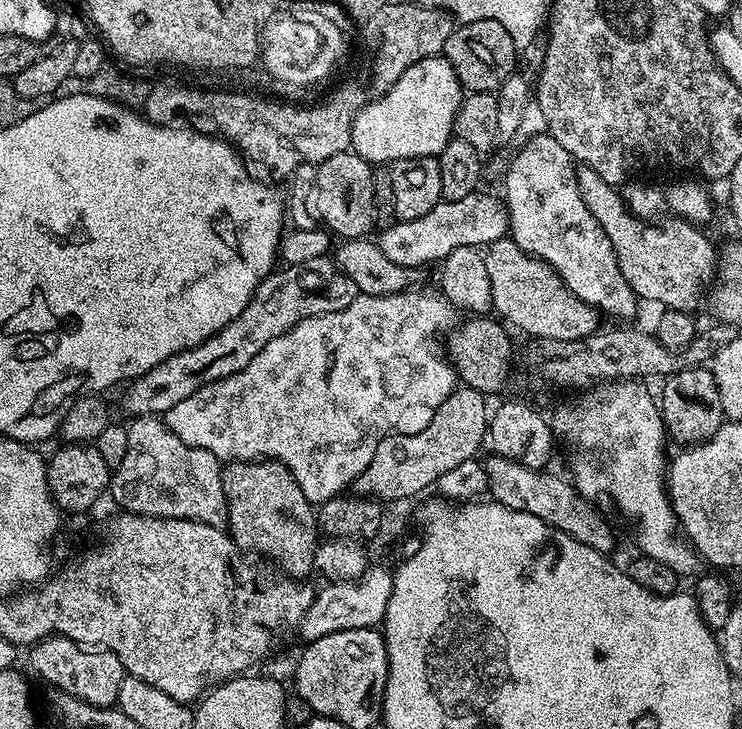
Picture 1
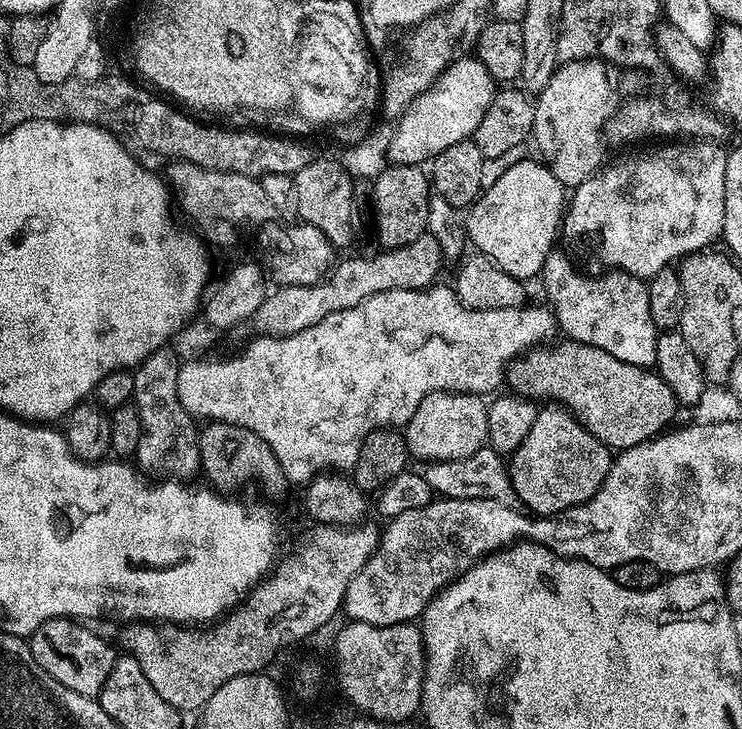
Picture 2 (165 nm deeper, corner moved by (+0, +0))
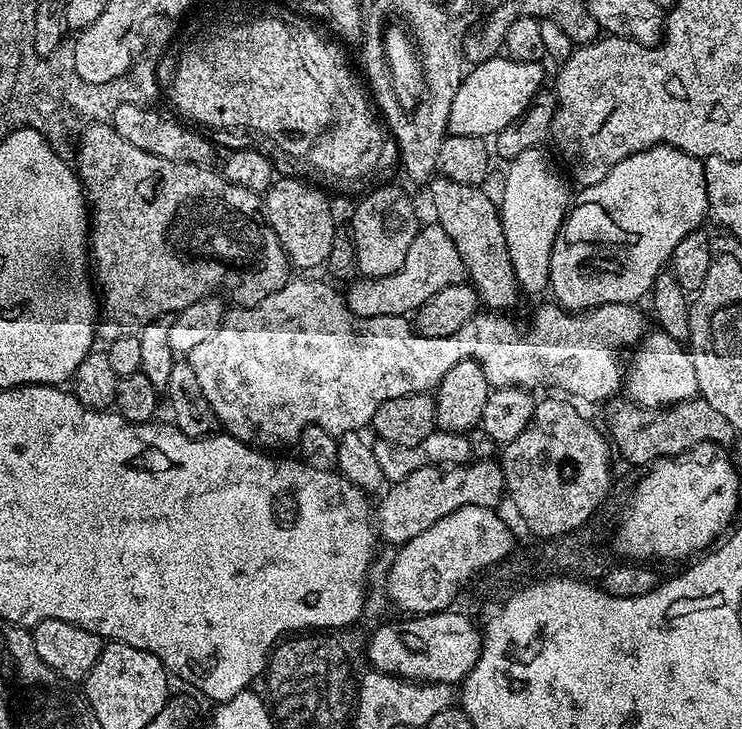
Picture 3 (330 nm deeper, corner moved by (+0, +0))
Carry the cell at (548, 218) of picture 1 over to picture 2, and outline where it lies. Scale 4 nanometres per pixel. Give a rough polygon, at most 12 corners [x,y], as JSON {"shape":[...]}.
{"shape":[[554,250],[542,281],[559,331],[652,368],[641,277],[583,276]]}

